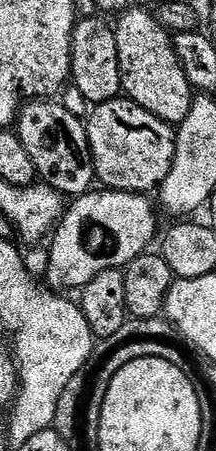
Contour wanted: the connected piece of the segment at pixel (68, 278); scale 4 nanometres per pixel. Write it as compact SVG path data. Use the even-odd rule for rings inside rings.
M108 189L90 190L84 195L76 196L73 203L68 204L67 210L62 214L55 230L52 232L53 244L49 247L49 279L54 288L77 287L83 289L100 271L110 271L113 267L128 268L140 255L150 250L149 242L157 235L157 215L155 203L149 200L145 193L132 191L111 191Z

